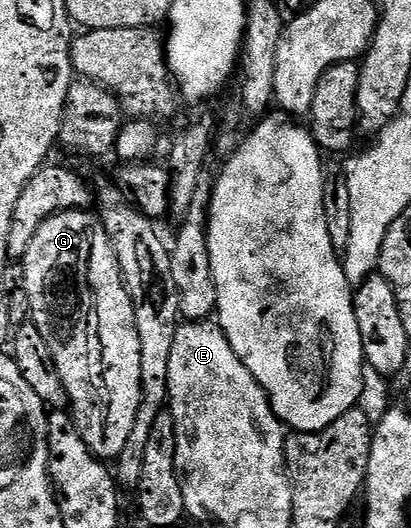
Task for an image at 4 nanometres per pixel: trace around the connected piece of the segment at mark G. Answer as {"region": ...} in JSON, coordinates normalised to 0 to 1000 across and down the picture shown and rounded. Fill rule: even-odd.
{"region":[[[197,394],[129,405],[117,417],[105,417],[90,443],[80,443],[80,458],[71,458],[71,473],[51,498],[61,511],[56,547],[71,557],[73,604],[100,621],[109,648],[119,648],[182,803],[231,864],[248,871],[287,866],[314,833],[341,775],[343,652],[331,621],[328,576],[311,557],[292,492],[248,417],[229,400]],[[190,500],[192,523],[207,534],[182,553],[180,508]]]}

